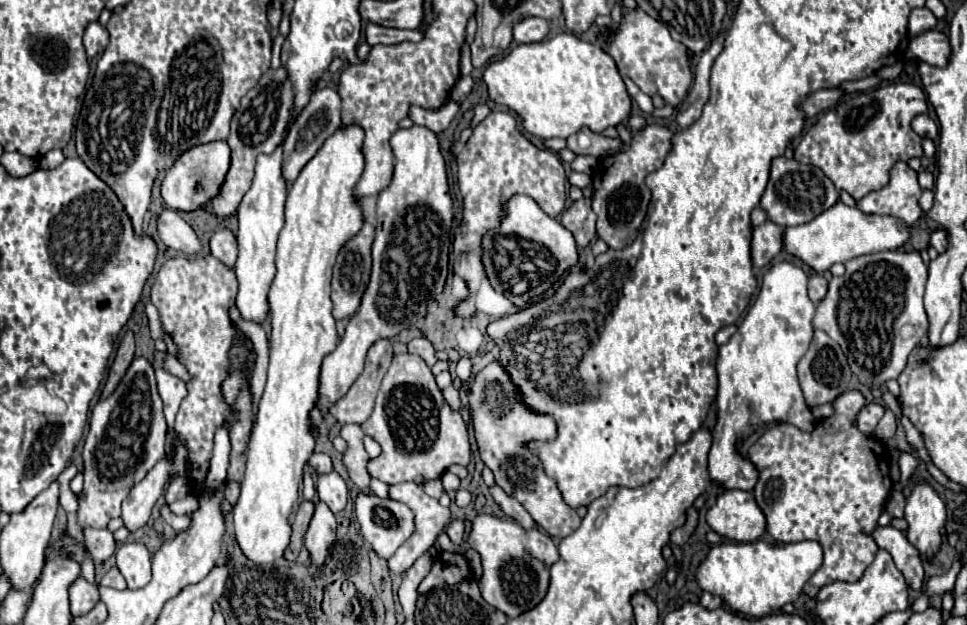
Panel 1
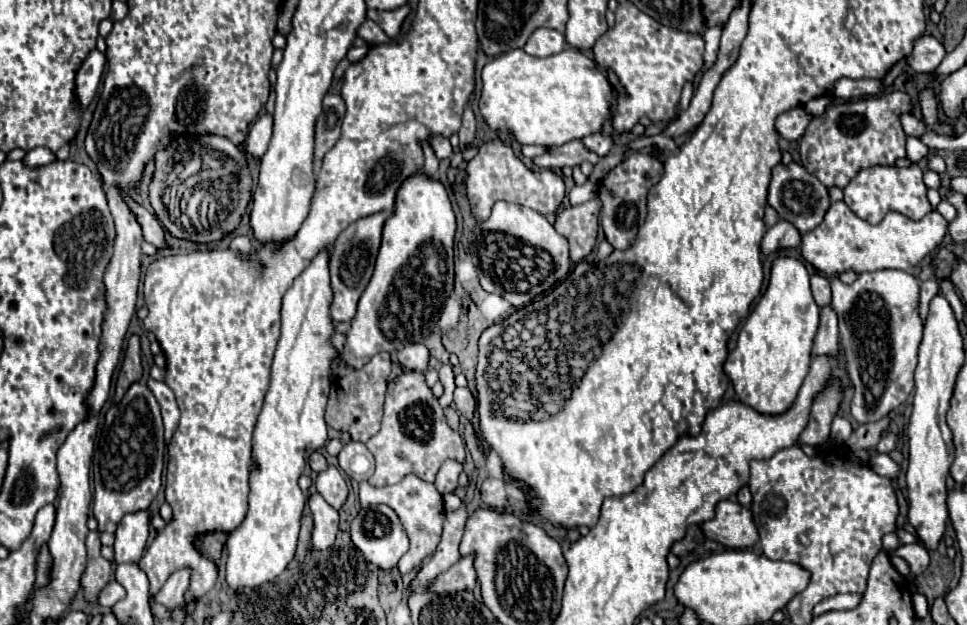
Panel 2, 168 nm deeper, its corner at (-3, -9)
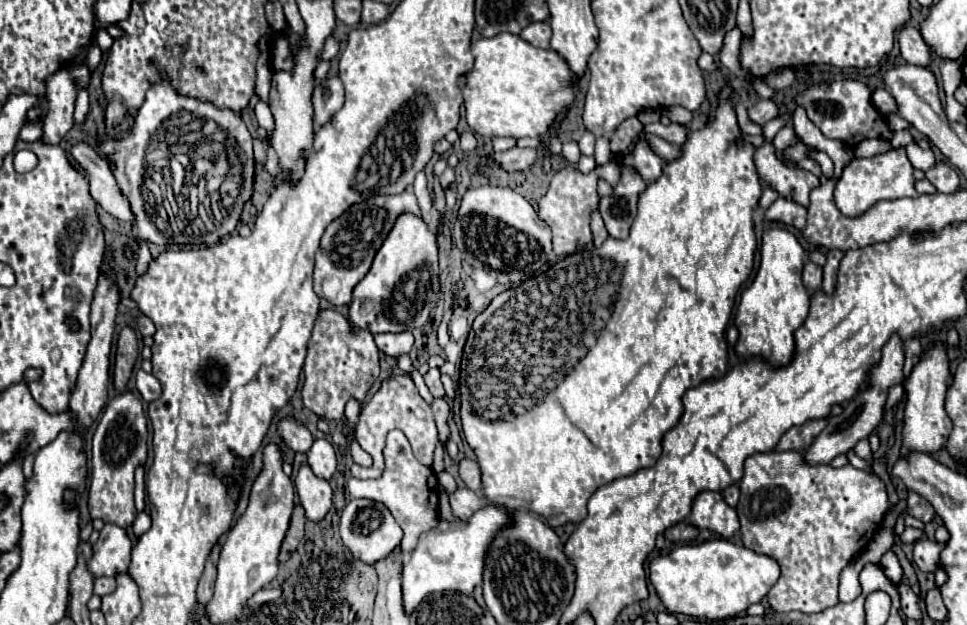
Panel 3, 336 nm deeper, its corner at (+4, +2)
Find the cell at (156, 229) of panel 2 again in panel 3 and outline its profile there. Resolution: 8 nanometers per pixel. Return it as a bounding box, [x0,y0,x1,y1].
[71,141,133,221]

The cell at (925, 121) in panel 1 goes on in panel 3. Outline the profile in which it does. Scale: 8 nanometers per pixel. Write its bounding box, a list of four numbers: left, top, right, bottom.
[871,87,897,115]

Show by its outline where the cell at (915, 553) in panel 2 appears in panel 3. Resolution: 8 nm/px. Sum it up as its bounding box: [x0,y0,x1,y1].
[915,537,943,573]

